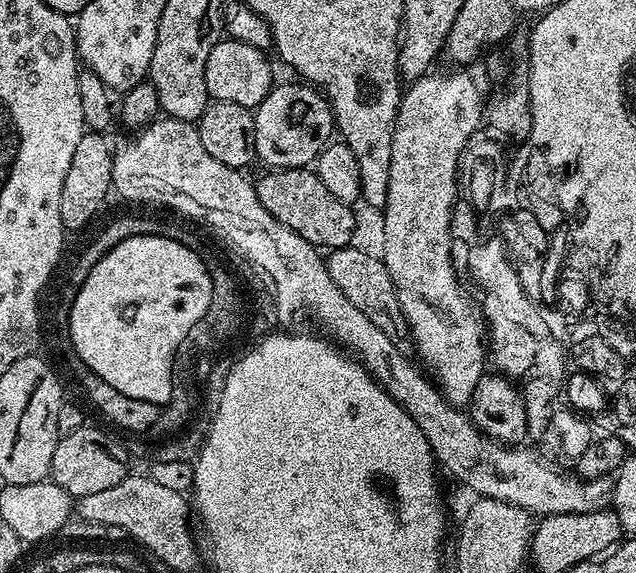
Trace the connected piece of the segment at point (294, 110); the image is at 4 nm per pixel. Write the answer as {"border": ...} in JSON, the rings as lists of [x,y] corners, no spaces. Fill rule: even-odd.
{"border":[[[277,84],[254,110],[254,147],[256,156],[272,169],[305,168],[329,144],[335,130],[328,98],[307,84]]]}

